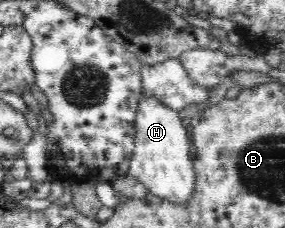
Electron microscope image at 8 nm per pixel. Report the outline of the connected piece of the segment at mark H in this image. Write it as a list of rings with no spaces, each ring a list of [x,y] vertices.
[[[143,97],[138,102],[135,122],[135,149],[129,158],[127,173],[146,187],[148,193],[159,195],[167,202],[185,203],[195,191],[195,170],[189,157],[189,138],[185,122],[177,110],[159,102],[156,97]]]

